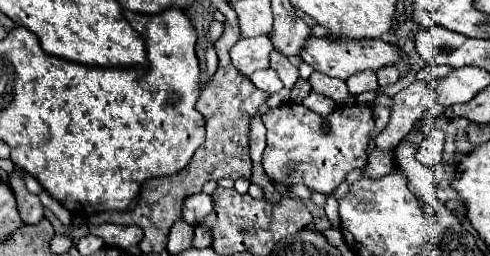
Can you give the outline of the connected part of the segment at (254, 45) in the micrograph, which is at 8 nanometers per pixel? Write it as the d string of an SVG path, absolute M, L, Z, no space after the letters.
M265 34L241 38L231 48L231 62L241 74L251 76L259 68L269 68L269 54L273 50L275 50L273 42Z

